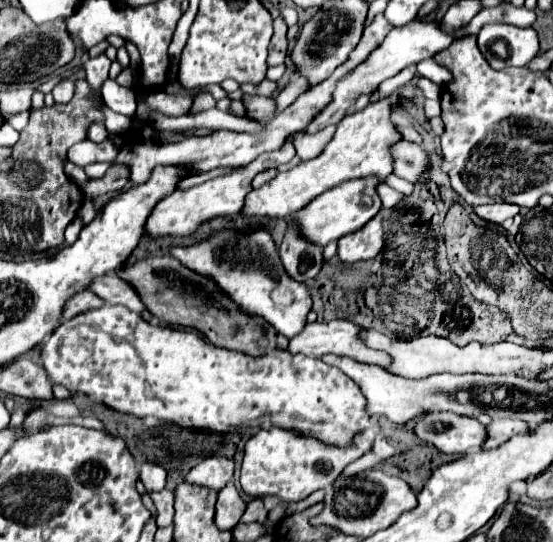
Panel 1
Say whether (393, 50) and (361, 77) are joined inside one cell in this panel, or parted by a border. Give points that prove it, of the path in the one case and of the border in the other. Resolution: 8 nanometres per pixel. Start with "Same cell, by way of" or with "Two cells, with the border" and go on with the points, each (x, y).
Same cell, by way of (378, 65)

